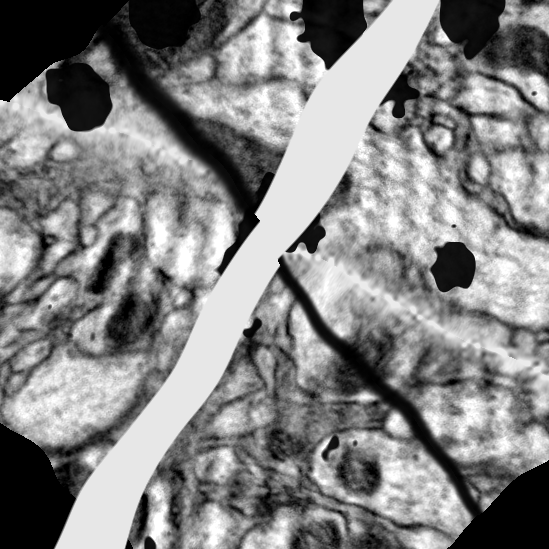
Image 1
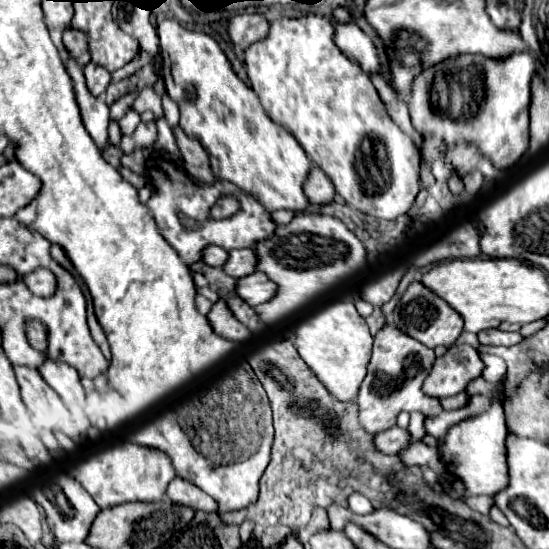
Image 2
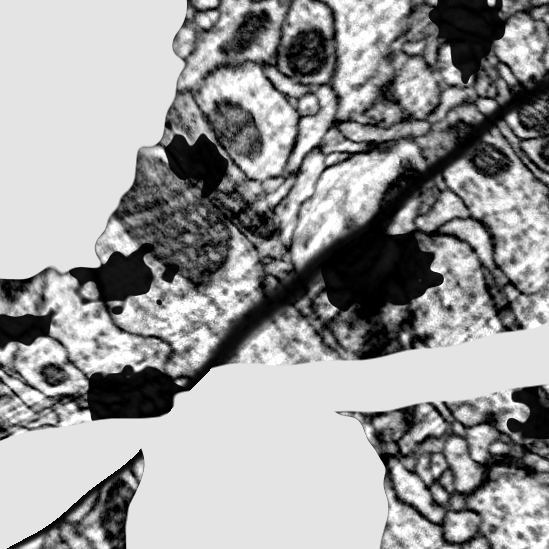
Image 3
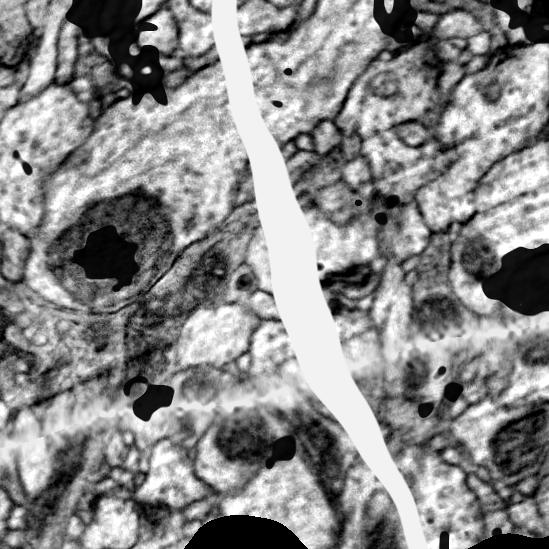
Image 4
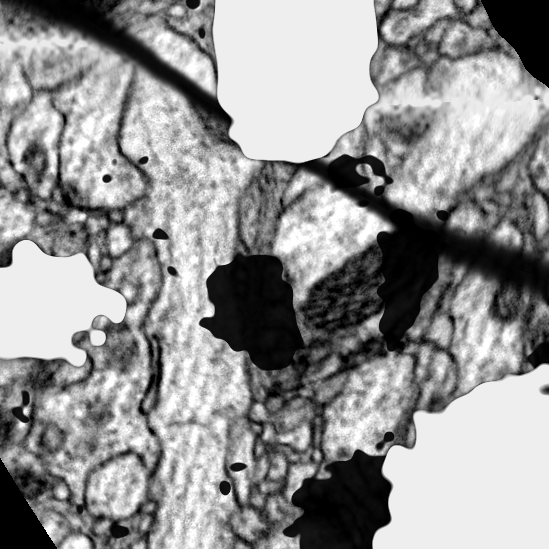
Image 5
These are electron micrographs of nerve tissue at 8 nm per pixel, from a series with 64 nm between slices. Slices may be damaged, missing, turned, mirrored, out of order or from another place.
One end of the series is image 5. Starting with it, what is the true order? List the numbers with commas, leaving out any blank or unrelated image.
5, 3, 1, 2, 4

